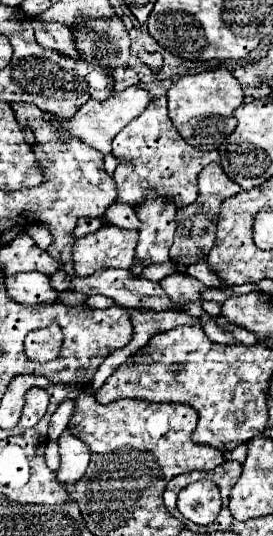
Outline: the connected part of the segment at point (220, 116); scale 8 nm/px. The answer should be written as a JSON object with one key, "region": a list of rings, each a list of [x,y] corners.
{"region":[[[228,69],[184,75],[168,89],[166,97],[168,97],[168,115],[174,127],[190,145],[202,151],[218,149],[220,143],[234,131],[236,127],[234,109],[244,101],[242,87]]]}

